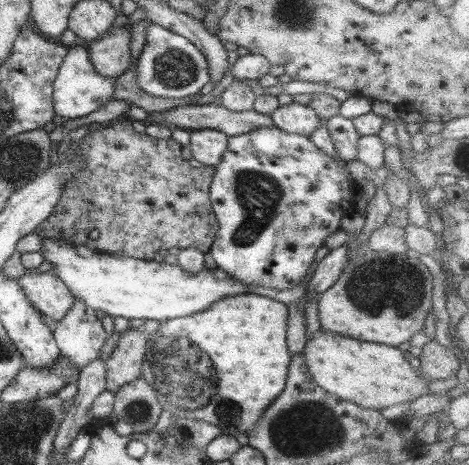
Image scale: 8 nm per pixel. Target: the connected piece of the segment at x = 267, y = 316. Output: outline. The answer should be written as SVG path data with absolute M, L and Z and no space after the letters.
M242 293L215 300L214 304L204 312L182 316L181 319L166 320L165 323L160 324L154 335L143 331L149 344L146 345L141 379L151 384L158 403L162 404L174 419L205 420L214 426L219 426L223 434L232 432L247 434L256 424L260 414L266 408L270 408L270 404L278 399L280 392L286 386L288 366L292 362L290 360L292 355L286 346L288 314L289 306L285 303L267 296Z

